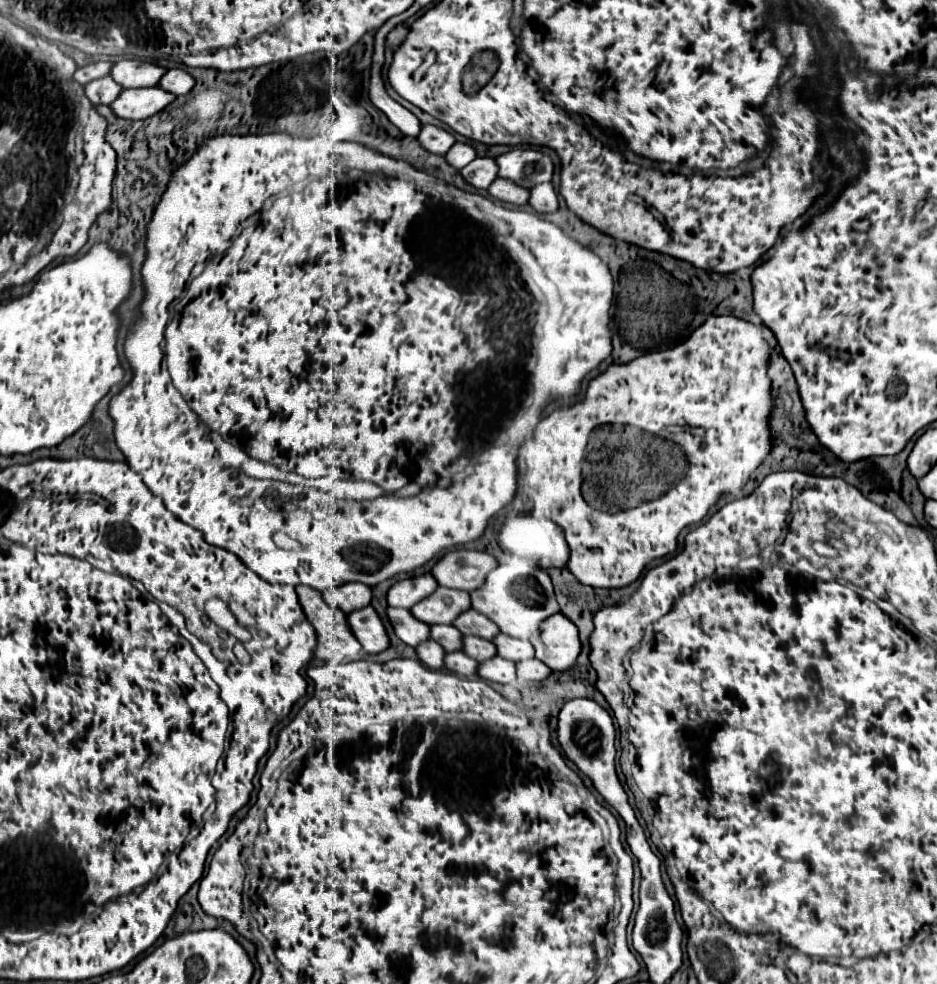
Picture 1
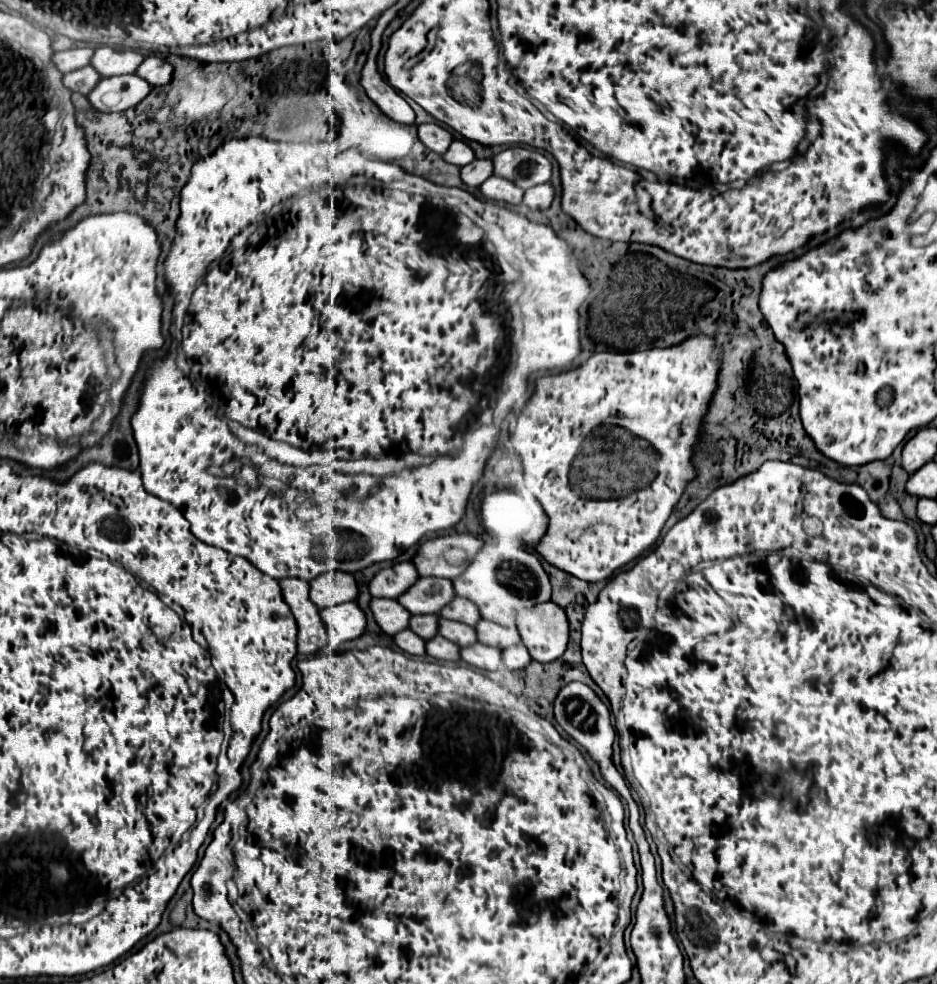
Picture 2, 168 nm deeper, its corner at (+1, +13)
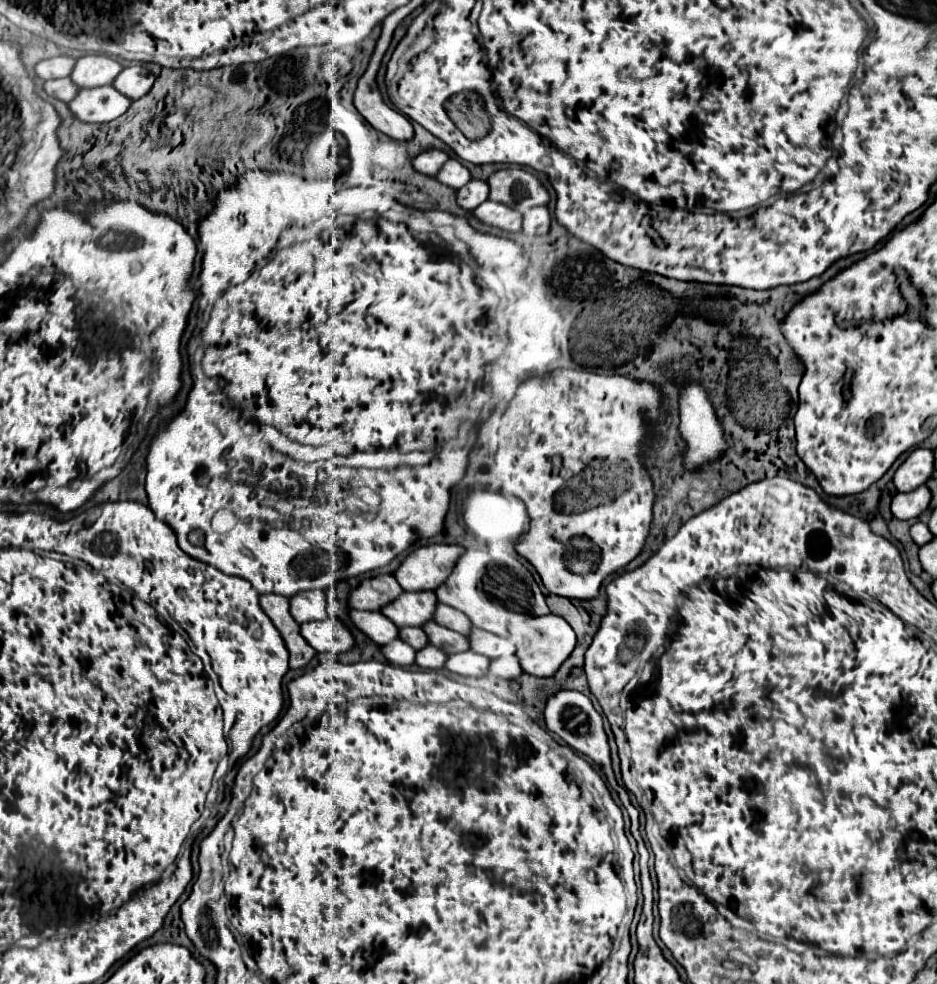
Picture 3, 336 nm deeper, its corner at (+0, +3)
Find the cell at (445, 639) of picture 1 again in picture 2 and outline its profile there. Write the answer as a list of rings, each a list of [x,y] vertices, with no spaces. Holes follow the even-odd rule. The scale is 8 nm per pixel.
[[[424,614],[424,616],[412,616],[410,618],[410,628],[422,636],[424,640],[430,640],[438,634],[438,622],[440,616],[438,614]]]

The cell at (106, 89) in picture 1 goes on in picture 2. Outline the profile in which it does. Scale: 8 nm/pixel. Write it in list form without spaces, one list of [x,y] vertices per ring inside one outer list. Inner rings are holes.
[[[84,66],[80,70],[64,74],[64,86],[68,86],[72,92],[82,94],[90,94],[90,90],[94,90],[94,86],[98,86],[100,80],[102,76],[92,66]]]

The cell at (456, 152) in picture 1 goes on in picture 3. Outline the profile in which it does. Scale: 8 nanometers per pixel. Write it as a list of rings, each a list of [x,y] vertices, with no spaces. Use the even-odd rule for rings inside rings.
[[[447,160],[443,164],[443,168],[437,172],[437,180],[441,184],[453,188],[453,190],[459,190],[459,188],[463,188],[471,180],[471,174],[469,174],[469,170],[461,162]]]

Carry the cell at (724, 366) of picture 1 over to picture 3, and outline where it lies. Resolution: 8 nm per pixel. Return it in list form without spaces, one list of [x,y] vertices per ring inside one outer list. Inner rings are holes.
[[[553,370],[521,382],[509,403],[505,406],[500,402],[491,414],[490,418],[497,418],[497,431],[499,429],[499,450],[495,460],[509,470],[509,484],[505,484],[505,488],[509,494],[525,502],[531,518],[529,532],[519,536],[513,546],[517,554],[533,564],[551,594],[591,600],[599,594],[599,586],[609,574],[625,568],[641,552],[649,534],[649,524],[653,518],[651,508],[655,500],[651,478],[639,462],[643,454],[643,440],[647,440],[647,424],[641,418],[641,408],[645,410],[647,418],[659,420],[663,418],[663,412],[659,412],[661,406],[661,392],[649,382],[637,382],[625,376],[599,376],[583,370]],[[593,460],[607,460],[611,466],[623,468],[623,480],[629,484],[629,488],[609,504],[601,504],[582,513],[557,512],[553,508],[555,492],[565,484],[565,480],[583,472]]]

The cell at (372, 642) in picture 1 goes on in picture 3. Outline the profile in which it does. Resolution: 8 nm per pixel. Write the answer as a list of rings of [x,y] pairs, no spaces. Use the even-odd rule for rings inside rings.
[[[331,618],[321,620],[321,622],[307,622],[301,624],[301,636],[315,648],[317,652],[345,652],[353,646],[353,636],[351,632],[341,624]],[[347,636],[347,638],[345,638]]]

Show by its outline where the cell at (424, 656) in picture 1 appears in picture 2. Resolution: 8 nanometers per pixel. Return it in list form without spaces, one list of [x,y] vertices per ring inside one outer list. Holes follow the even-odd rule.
[[[406,628],[398,636],[394,636],[394,640],[404,652],[408,652],[412,656],[426,656],[426,640],[418,638],[410,628]]]

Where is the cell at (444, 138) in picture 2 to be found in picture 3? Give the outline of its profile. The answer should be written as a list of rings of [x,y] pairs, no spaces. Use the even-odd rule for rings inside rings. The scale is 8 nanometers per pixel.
[[[425,150],[413,158],[413,168],[419,174],[435,176],[445,162],[447,162],[447,154],[443,150]]]

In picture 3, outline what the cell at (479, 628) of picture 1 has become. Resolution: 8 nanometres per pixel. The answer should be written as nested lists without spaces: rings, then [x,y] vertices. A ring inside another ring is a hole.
[[[437,604],[435,614],[433,614],[433,620],[435,620],[437,624],[447,626],[447,628],[459,632],[459,634],[465,634],[465,636],[471,632],[471,622],[469,622],[469,618],[467,618],[463,612],[459,612],[459,610],[451,608],[451,606],[445,606],[445,604]]]

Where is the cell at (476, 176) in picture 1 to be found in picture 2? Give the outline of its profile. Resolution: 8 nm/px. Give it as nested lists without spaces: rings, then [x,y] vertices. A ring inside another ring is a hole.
[[[476,158],[472,164],[460,168],[460,178],[468,186],[480,186],[488,176],[492,176],[492,160]]]

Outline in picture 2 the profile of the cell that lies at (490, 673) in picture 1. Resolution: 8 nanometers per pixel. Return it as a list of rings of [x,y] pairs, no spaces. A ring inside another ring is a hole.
[[[480,642],[462,648],[460,656],[466,664],[480,670],[498,670],[502,666],[502,652],[498,648],[492,648]]]

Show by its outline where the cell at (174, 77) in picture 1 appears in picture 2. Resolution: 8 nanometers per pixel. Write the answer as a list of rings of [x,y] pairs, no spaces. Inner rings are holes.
[[[154,54],[146,56],[136,72],[144,80],[148,80],[152,86],[166,86],[166,84],[170,84],[172,82],[172,74],[174,74],[172,64],[168,64],[164,58],[154,56]]]

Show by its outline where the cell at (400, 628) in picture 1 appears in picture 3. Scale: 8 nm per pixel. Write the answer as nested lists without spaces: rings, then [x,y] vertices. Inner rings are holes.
[[[351,610],[349,612],[351,622],[365,632],[377,646],[385,646],[393,642],[399,636],[399,628],[387,620],[381,612],[361,612],[361,610]]]

